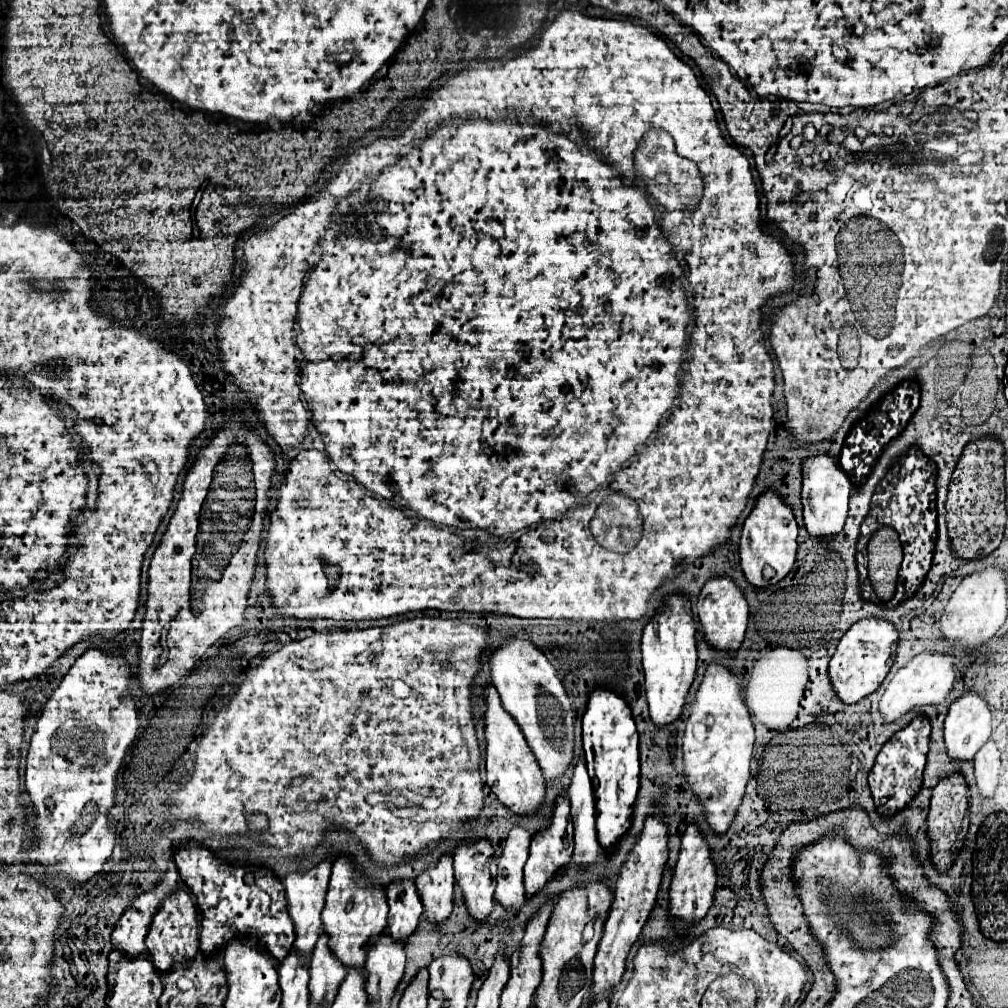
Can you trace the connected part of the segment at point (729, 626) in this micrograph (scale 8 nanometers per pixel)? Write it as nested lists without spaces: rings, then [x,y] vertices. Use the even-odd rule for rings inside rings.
[[[711,577],[697,599],[697,617],[703,627],[703,635],[709,641],[709,645],[717,649],[739,649],[745,629],[747,629],[747,617],[749,617],[749,605],[743,595],[743,589],[737,587],[737,583],[731,577]]]

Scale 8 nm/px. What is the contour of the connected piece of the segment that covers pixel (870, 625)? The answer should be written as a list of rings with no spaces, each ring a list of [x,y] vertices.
[[[865,617],[853,623],[847,633],[841,637],[837,651],[829,663],[829,675],[835,693],[845,703],[855,703],[861,697],[873,693],[881,681],[887,677],[893,661],[895,661],[895,649],[899,643],[899,631],[891,621],[881,617]]]

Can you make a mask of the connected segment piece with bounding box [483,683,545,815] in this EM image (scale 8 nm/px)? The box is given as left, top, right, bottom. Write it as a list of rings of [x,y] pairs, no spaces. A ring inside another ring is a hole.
[[[493,683],[483,687],[483,701],[485,701],[485,761],[487,761],[487,785],[497,795],[497,799],[507,805],[513,813],[535,813],[545,797],[545,781],[535,761],[531,749],[527,749],[527,741],[523,733],[519,733],[519,725],[515,719],[503,709],[499,701],[499,693]]]

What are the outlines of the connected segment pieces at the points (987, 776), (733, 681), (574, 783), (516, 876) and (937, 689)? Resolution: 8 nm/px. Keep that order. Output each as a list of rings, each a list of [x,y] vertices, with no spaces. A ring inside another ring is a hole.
[[[987,741],[979,749],[973,765],[975,765],[975,779],[977,779],[977,787],[981,795],[991,797],[997,787],[997,777],[999,777],[999,767],[1001,767],[1001,759],[999,759],[995,741]]]
[[[711,663],[691,703],[691,715],[683,737],[683,759],[687,781],[697,799],[705,805],[705,819],[717,833],[727,831],[745,795],[745,785],[751,777],[753,743],[755,729],[747,703],[743,701],[741,677],[721,663]]]
[[[577,761],[573,769],[573,779],[569,785],[569,801],[571,801],[571,817],[575,825],[575,853],[573,861],[577,865],[595,863],[599,853],[597,829],[595,829],[595,795],[593,785],[587,773],[585,761]]]
[[[515,825],[505,841],[503,853],[499,857],[497,889],[495,899],[505,907],[517,911],[525,901],[523,887],[523,865],[529,855],[531,833],[523,825]]]
[[[925,649],[925,651],[917,653],[911,661],[907,661],[907,665],[903,665],[893,675],[893,679],[889,681],[889,685],[881,697],[879,711],[883,713],[883,717],[887,721],[895,721],[897,717],[911,711],[913,707],[927,705],[927,703],[941,703],[949,695],[953,681],[955,681],[955,655]]]

